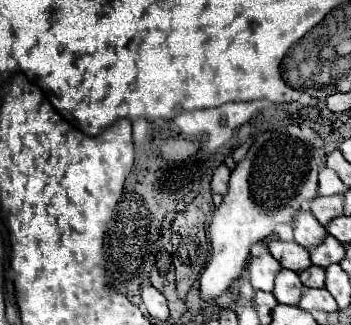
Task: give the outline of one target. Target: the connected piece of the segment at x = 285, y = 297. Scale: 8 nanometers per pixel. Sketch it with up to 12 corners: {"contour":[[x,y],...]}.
{"contour":[[280,270],[274,296],[280,304],[298,306],[302,282],[296,272]]}

